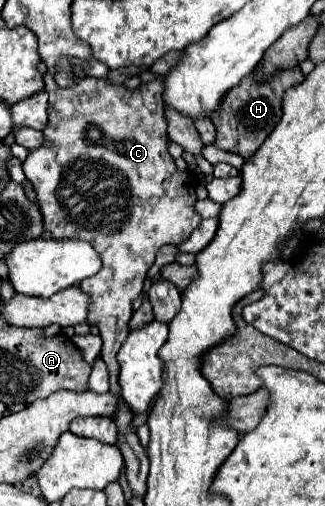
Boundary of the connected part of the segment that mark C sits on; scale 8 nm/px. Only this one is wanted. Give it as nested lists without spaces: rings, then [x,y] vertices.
[[[46,72],[44,82],[50,94],[48,124],[42,130],[44,144],[32,150],[22,166],[26,178],[34,184],[44,228],[58,240],[78,238],[90,242],[102,258],[100,272],[80,282],[80,288],[90,296],[88,322],[98,326],[102,336],[102,358],[110,370],[110,392],[120,396],[116,354],[128,336],[132,302],[142,294],[156,252],[164,244],[178,246],[200,224],[202,218],[194,210],[196,186],[190,172],[180,172],[168,154],[162,82],[142,84],[134,92],[124,84],[112,84],[108,78],[82,78],[76,86],[60,88],[54,82],[54,74]]]

